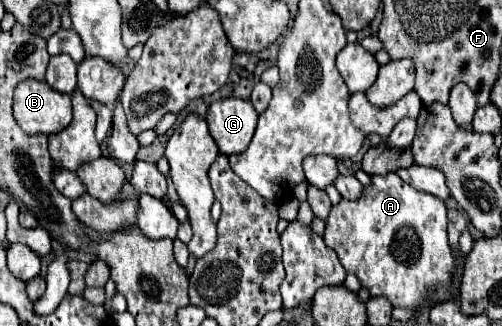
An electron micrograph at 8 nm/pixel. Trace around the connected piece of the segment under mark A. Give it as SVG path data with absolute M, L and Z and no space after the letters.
M388 172L386 176L372 176L372 184L364 188L362 198L350 202L342 200L332 206L326 218L324 240L330 248L336 250L340 264L358 276L364 288L370 290L372 296L386 294L392 306L414 306L430 286L442 284L450 280L450 272L454 266L448 236L446 236L446 204L434 194L424 194L414 186L406 184L396 172Z

